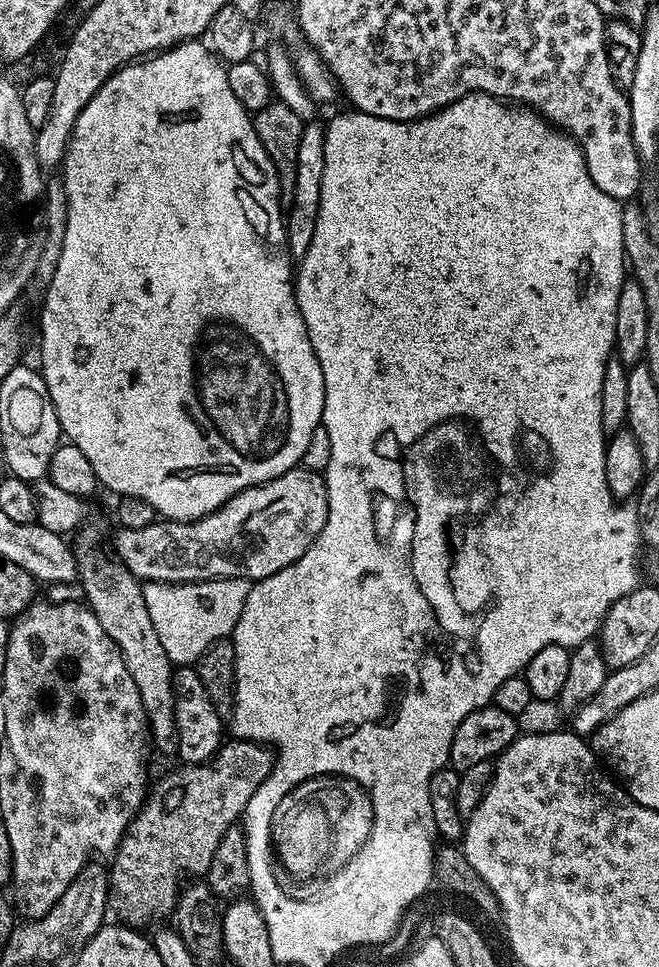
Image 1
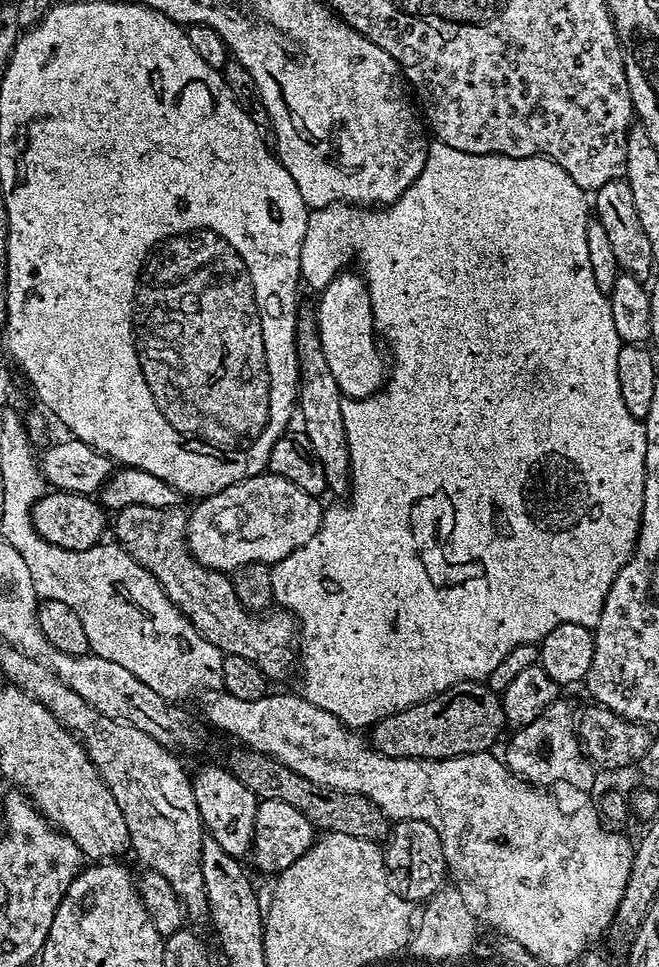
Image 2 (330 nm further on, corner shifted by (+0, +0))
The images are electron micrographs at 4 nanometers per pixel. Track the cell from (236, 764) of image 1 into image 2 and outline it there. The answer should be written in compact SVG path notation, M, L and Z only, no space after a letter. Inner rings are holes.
M467 680L447 688L421 704L410 706L398 714L390 714L382 718L370 729L370 747L381 756L390 758L406 758L407 760L449 760L455 756L465 756L475 752L487 752L495 749L496 739L506 729L504 711L500 705L500 696L488 689L487 683Z

